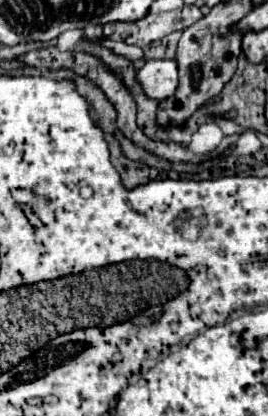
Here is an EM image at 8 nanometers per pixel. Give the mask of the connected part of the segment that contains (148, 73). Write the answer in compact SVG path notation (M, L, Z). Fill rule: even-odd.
M149 59L137 69L137 81L141 83L149 99L167 99L177 89L177 63L165 59Z

